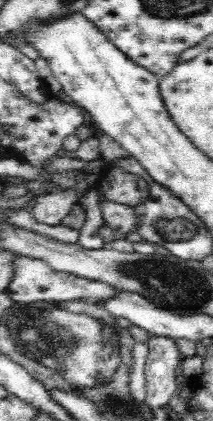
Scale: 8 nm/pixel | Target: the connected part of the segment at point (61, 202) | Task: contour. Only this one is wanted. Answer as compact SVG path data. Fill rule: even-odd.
M76 188L55 191L50 194L40 194L33 197L34 203L30 208L31 215L43 225L61 225L62 219L71 211L72 205L78 203Z

